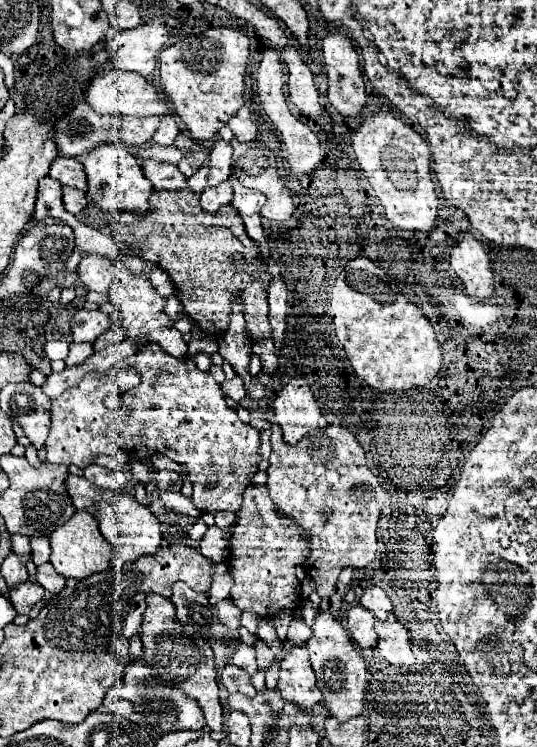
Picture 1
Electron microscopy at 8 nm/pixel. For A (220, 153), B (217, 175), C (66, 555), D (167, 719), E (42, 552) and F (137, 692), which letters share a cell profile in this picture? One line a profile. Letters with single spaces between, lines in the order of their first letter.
A B
C
D F
E

